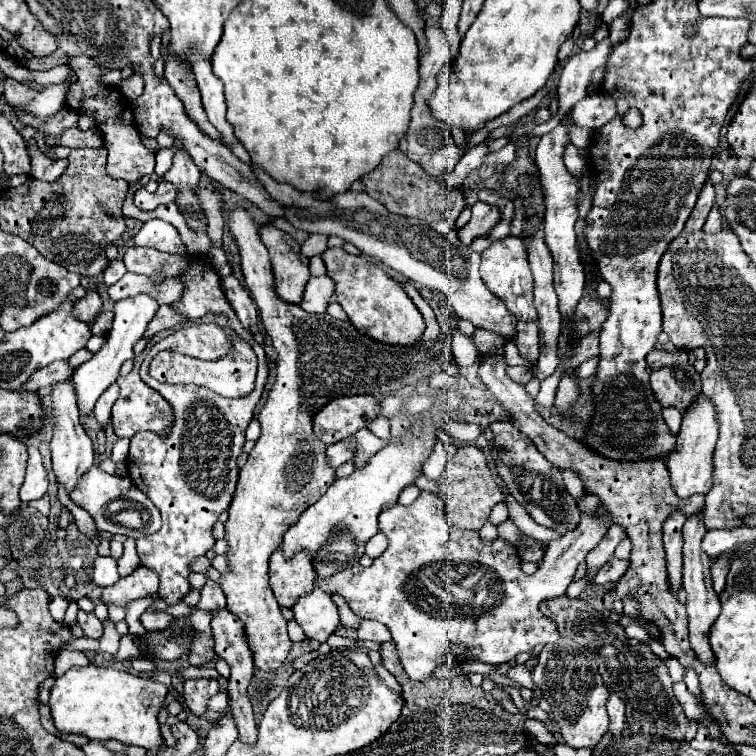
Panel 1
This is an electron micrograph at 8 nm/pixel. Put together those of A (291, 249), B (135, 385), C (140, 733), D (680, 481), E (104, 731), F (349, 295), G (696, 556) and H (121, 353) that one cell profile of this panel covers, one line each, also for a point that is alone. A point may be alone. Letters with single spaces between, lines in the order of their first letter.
A
B
C E
D
F
G
H

